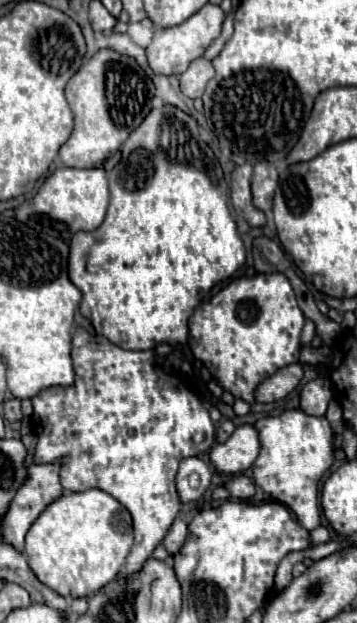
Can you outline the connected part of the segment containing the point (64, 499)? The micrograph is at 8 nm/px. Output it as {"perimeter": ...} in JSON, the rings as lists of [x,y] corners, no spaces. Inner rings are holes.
{"perimeter":[[[100,489],[64,493],[32,523],[24,553],[34,575],[62,597],[90,597],[114,581],[132,547],[132,519],[124,505]]]}

